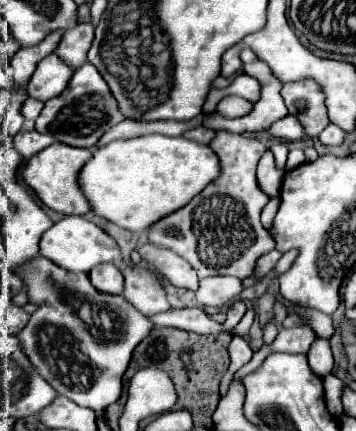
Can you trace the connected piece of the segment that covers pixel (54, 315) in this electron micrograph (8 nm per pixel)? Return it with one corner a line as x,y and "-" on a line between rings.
41,255
31,265
23,265
19,275
31,303
39,305
27,327
19,333
27,357
31,357
39,373
63,397
95,413
103,413
121,397
121,379
131,361
131,353
153,329
153,323
137,309
131,309
123,301
123,295
107,297
95,293
89,275
59,269

